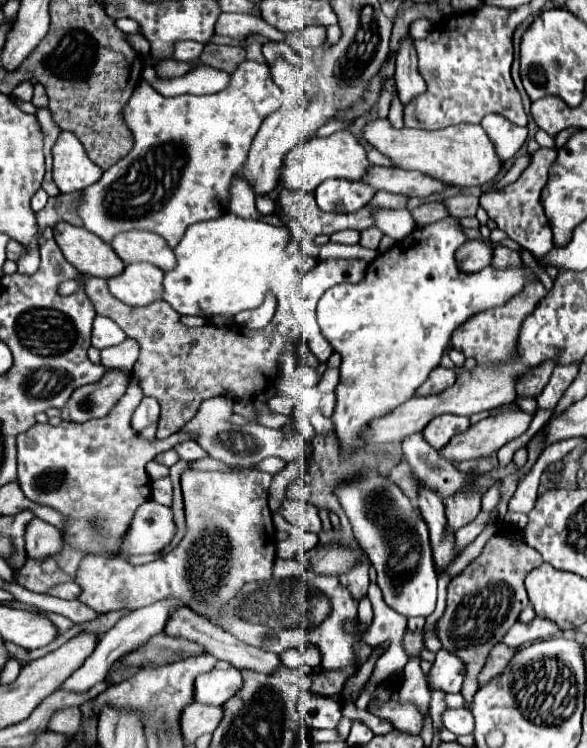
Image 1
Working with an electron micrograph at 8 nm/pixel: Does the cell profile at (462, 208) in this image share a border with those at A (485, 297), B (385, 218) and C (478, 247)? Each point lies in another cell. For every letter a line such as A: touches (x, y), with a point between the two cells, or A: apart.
A: touches (454, 216)
B: apart
C: apart

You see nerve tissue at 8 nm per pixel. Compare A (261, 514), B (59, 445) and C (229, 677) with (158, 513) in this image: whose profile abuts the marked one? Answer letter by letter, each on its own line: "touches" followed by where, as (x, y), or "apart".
A: touches (119, 557)
B: touches (129, 521)
C: apart

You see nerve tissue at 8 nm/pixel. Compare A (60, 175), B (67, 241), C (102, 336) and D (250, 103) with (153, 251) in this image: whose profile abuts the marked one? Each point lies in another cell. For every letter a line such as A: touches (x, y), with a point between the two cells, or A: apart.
A: apart
B: touches (117, 255)
C: apart
D: touches (145, 230)

